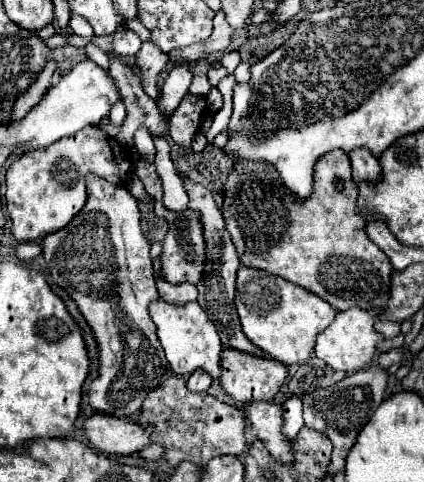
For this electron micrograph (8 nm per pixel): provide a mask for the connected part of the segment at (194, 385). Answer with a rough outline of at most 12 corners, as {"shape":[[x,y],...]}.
{"shape":[[196,370],[188,378],[190,392],[208,390],[212,378],[208,372]]}

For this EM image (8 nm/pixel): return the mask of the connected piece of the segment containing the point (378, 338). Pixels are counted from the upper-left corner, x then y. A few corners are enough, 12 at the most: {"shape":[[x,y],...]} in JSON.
{"shape":[[338,312],[316,356],[346,374],[368,368],[384,340],[376,312]]}

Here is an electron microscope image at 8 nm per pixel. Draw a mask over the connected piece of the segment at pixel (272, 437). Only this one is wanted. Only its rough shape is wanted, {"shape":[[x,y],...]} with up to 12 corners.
{"shape":[[252,402],[254,436],[284,466],[294,454],[282,436],[282,406]]}

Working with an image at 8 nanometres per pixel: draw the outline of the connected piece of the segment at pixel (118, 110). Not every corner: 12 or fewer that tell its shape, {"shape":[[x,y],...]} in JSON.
{"shape":[[114,104],[108,114],[108,122],[120,126],[126,120],[126,106]]}

